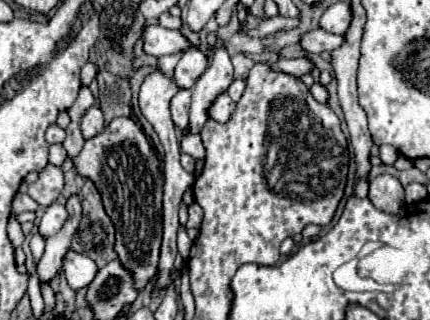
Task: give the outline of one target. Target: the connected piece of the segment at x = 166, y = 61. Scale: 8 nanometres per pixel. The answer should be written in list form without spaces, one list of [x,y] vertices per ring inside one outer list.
[[[183,53],[161,56],[157,66],[167,77],[173,77],[174,69],[182,55]]]

